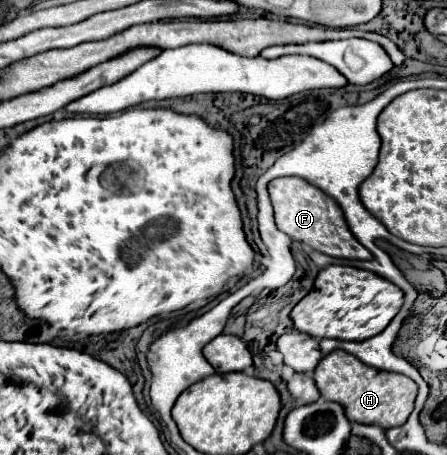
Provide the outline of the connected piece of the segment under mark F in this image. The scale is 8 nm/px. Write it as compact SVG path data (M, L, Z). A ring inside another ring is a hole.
M279 177L269 183L269 195L275 209L275 223L279 231L287 233L293 241L305 243L311 249L331 257L371 259L371 253L351 235L341 213L341 207L321 189L313 187L301 177Z

